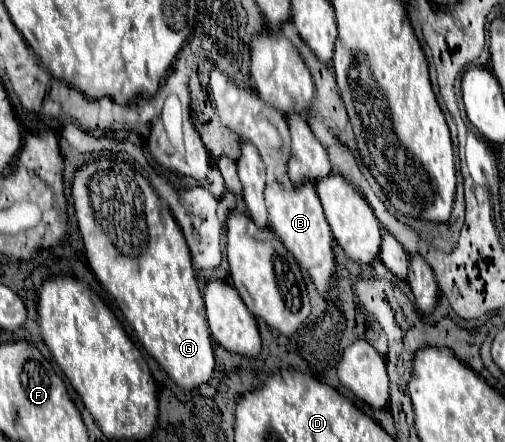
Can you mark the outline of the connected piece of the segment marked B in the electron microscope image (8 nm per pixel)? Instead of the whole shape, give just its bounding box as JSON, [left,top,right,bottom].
[265,183,335,295]

